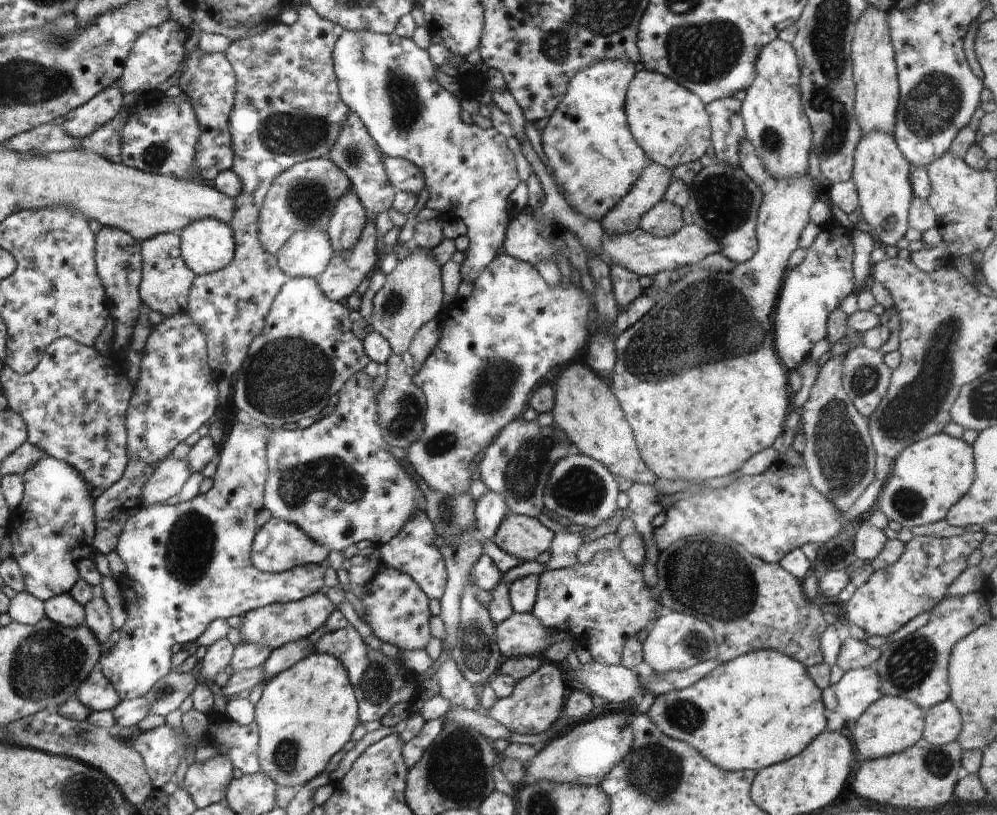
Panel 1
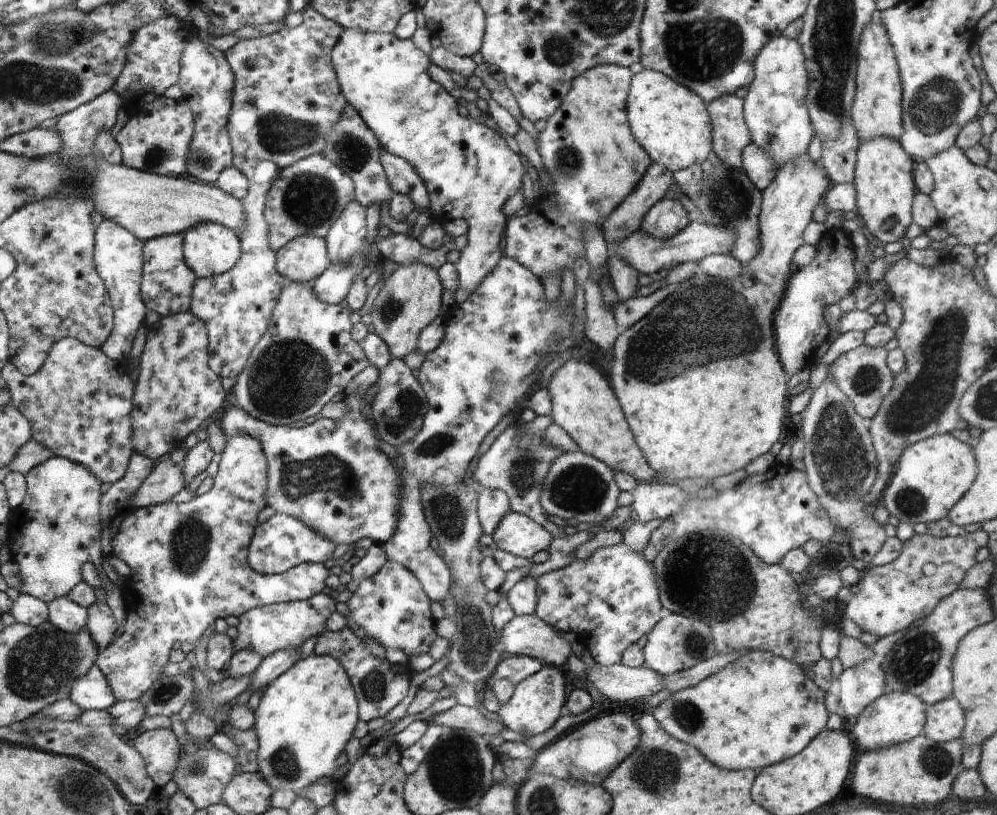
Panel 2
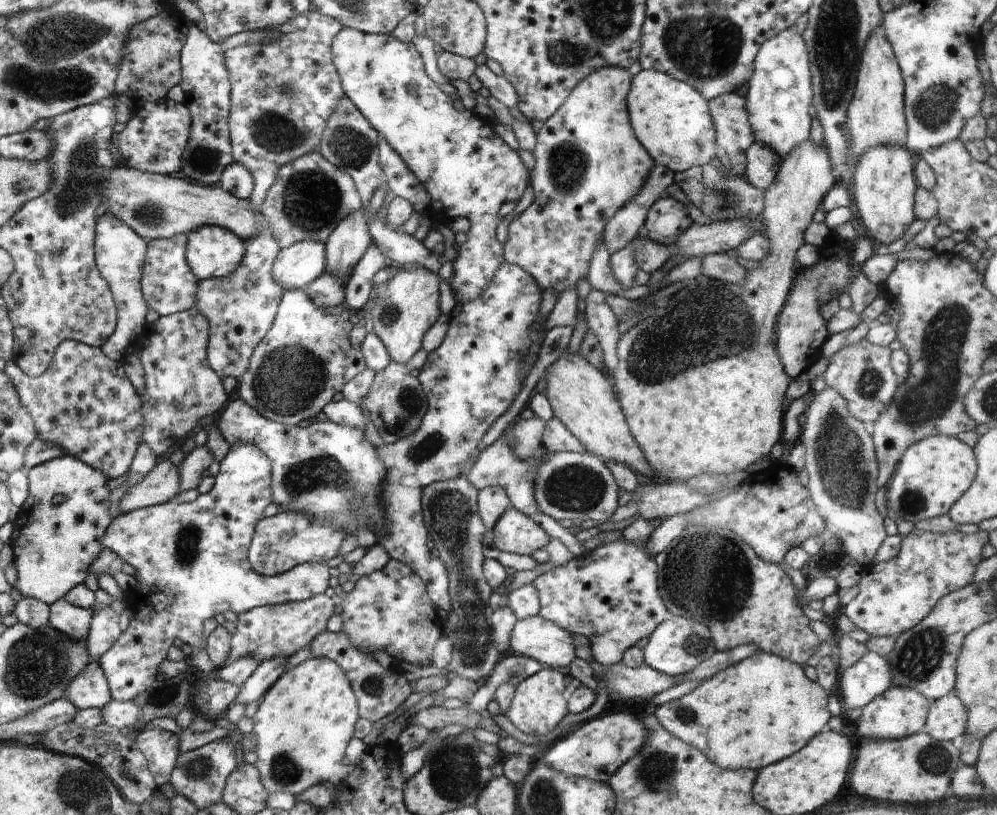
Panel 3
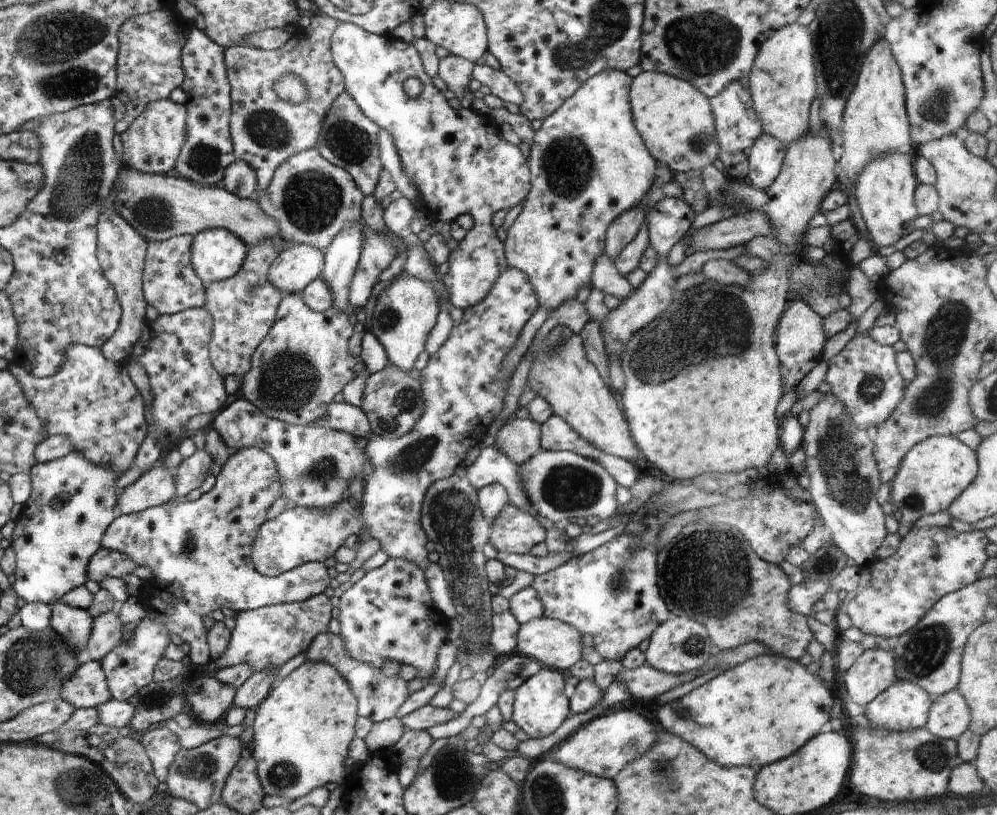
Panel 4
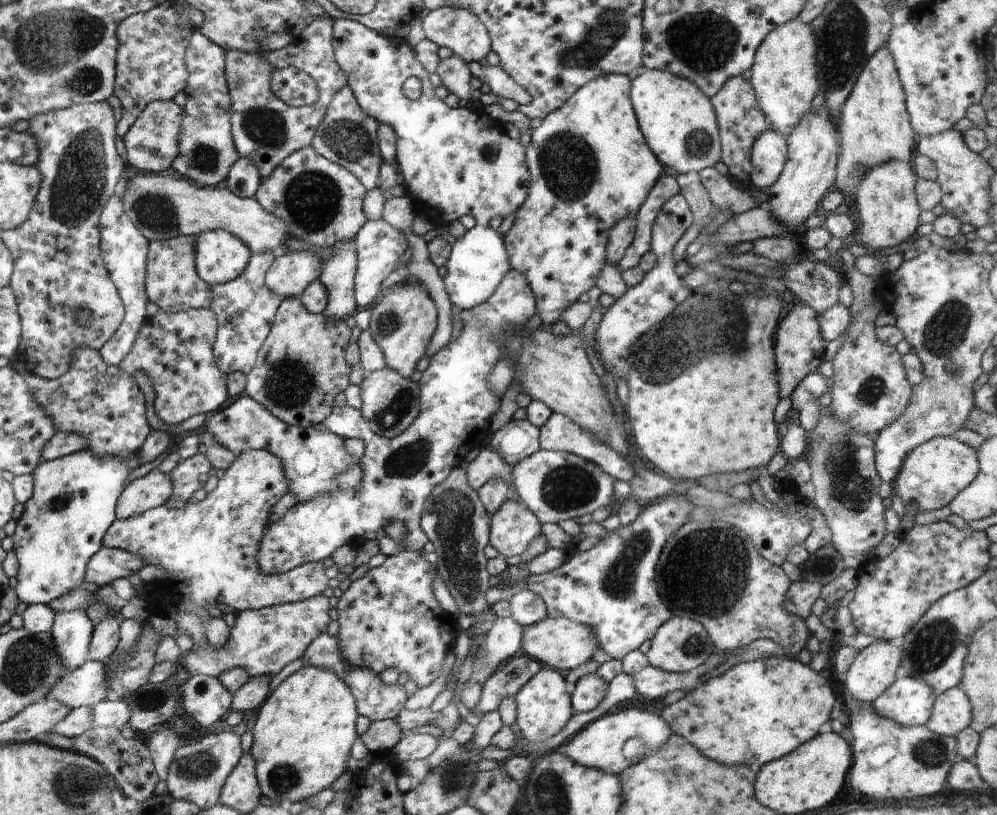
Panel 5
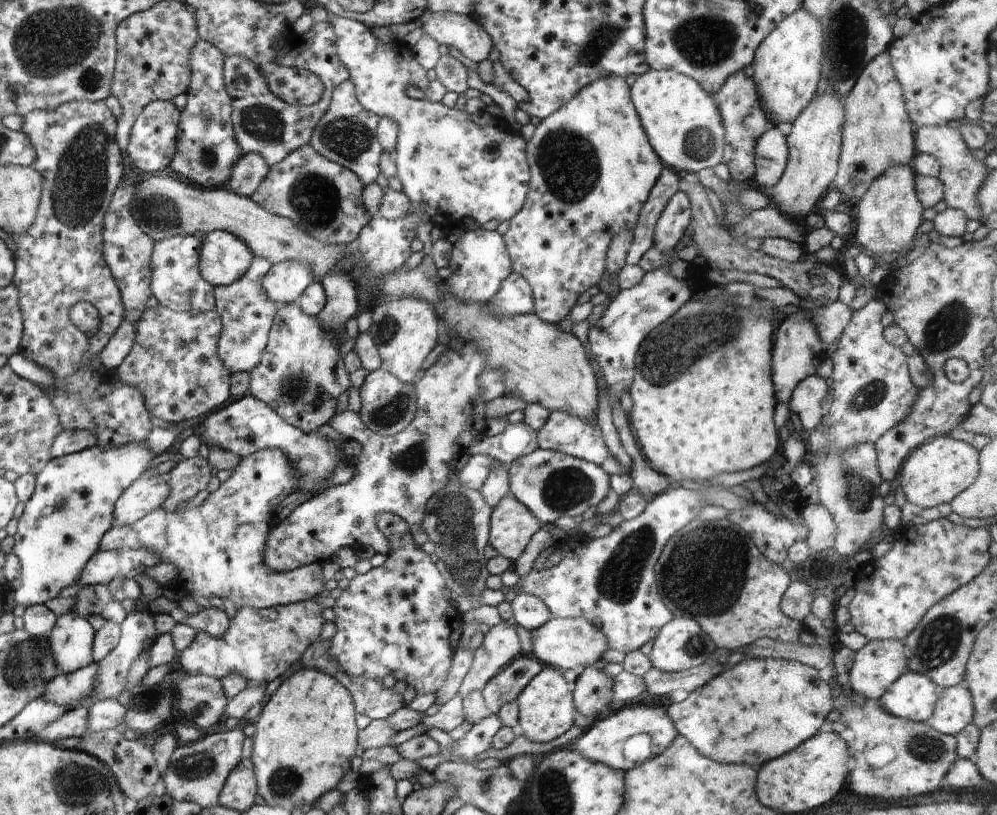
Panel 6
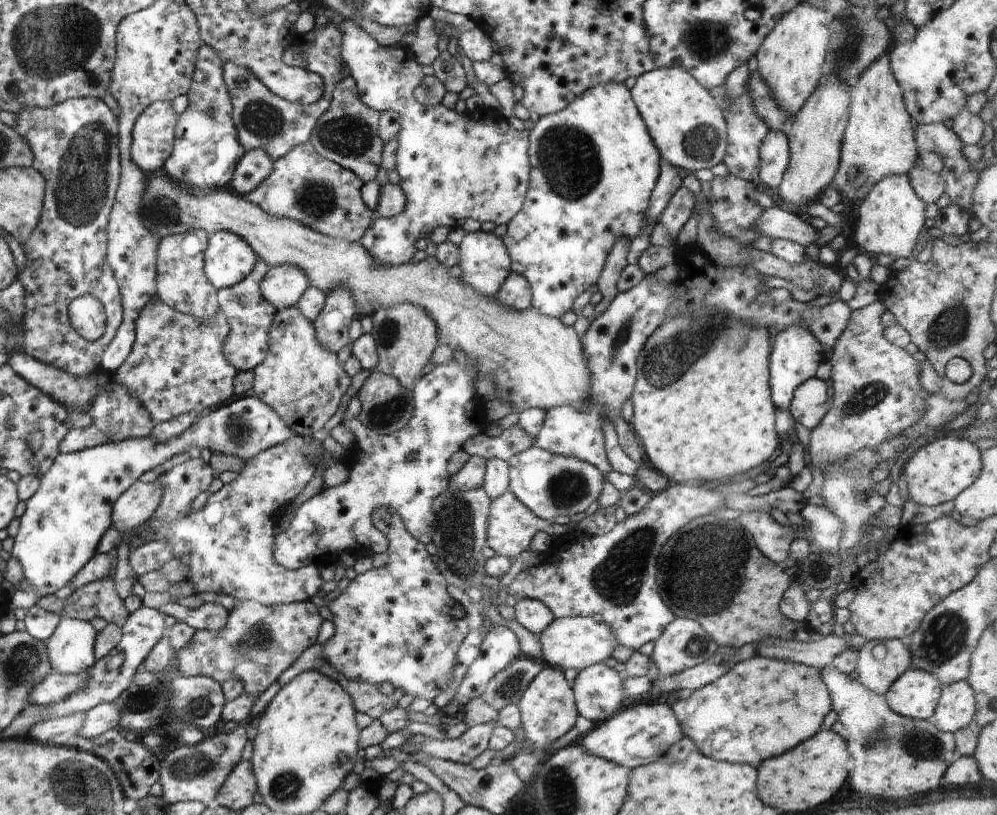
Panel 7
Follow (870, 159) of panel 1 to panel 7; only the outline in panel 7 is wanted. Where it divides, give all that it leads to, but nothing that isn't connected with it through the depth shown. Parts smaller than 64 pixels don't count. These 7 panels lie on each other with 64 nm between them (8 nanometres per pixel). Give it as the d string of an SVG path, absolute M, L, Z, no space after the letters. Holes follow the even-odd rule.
M908 174L882 178L865 195L858 208L858 226L854 232L858 248L870 254L892 254L897 258L913 259L912 251L925 225L925 206L915 194Z

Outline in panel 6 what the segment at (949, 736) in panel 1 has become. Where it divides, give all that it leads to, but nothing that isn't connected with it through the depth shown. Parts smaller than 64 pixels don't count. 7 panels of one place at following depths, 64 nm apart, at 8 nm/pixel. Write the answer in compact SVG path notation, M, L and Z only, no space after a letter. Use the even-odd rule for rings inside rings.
M966 683L940 690L932 717L927 724L939 734L959 734L973 722L973 699Z

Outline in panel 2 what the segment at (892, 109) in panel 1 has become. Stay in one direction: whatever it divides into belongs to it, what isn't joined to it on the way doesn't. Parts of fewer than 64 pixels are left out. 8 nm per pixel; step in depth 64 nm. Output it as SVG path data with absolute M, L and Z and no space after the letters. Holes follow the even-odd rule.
M881 11L874 12L874 19L864 26L860 44L857 44L858 64L855 76L856 94L852 104L852 124L858 132L859 144L874 138L900 140L902 126L902 82L897 58L894 54L886 27L880 21Z

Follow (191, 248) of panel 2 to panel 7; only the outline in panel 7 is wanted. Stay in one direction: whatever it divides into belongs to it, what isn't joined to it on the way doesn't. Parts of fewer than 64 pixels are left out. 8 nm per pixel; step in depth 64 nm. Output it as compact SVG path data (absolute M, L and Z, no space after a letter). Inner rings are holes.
M215 231L207 239L204 275L216 290L231 288L250 275L257 260L252 248L240 236Z

